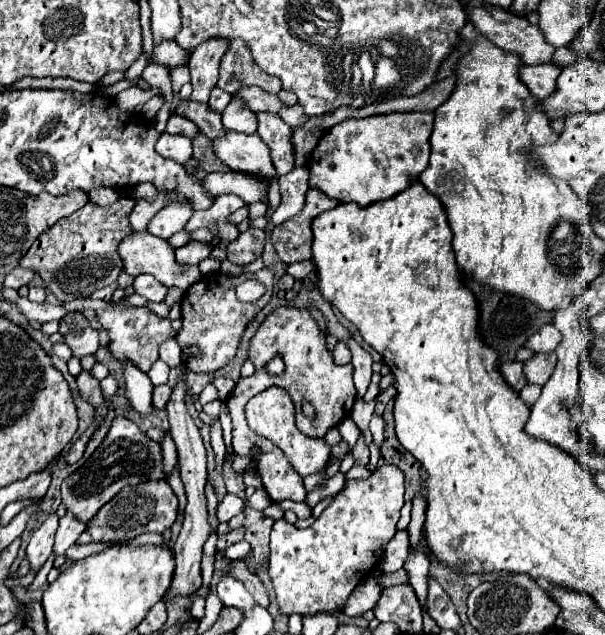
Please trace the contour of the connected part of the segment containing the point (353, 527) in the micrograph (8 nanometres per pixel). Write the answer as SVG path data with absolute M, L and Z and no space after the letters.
M382 466L368 480L348 480L344 488L332 498L328 508L308 528L296 528L286 520L277 520L270 534L270 578L276 590L278 612L290 614L314 614L314 612L340 612L346 598L380 562L386 544L396 534L400 520L400 508L404 504L404 474L396 466Z

